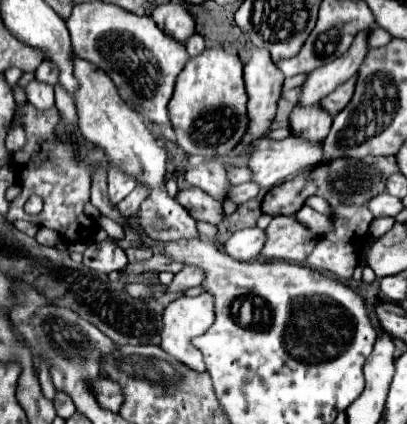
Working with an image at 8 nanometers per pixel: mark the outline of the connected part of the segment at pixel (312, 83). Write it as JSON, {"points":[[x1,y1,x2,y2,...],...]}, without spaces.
{"points":[[360,34,358,40,354,40,354,46,350,46,350,50,342,54,342,58,336,58,334,62,314,70,314,74,308,74,302,84,298,106,316,106,340,84,348,82,358,72,358,66,362,64,366,50,366,34]]}

